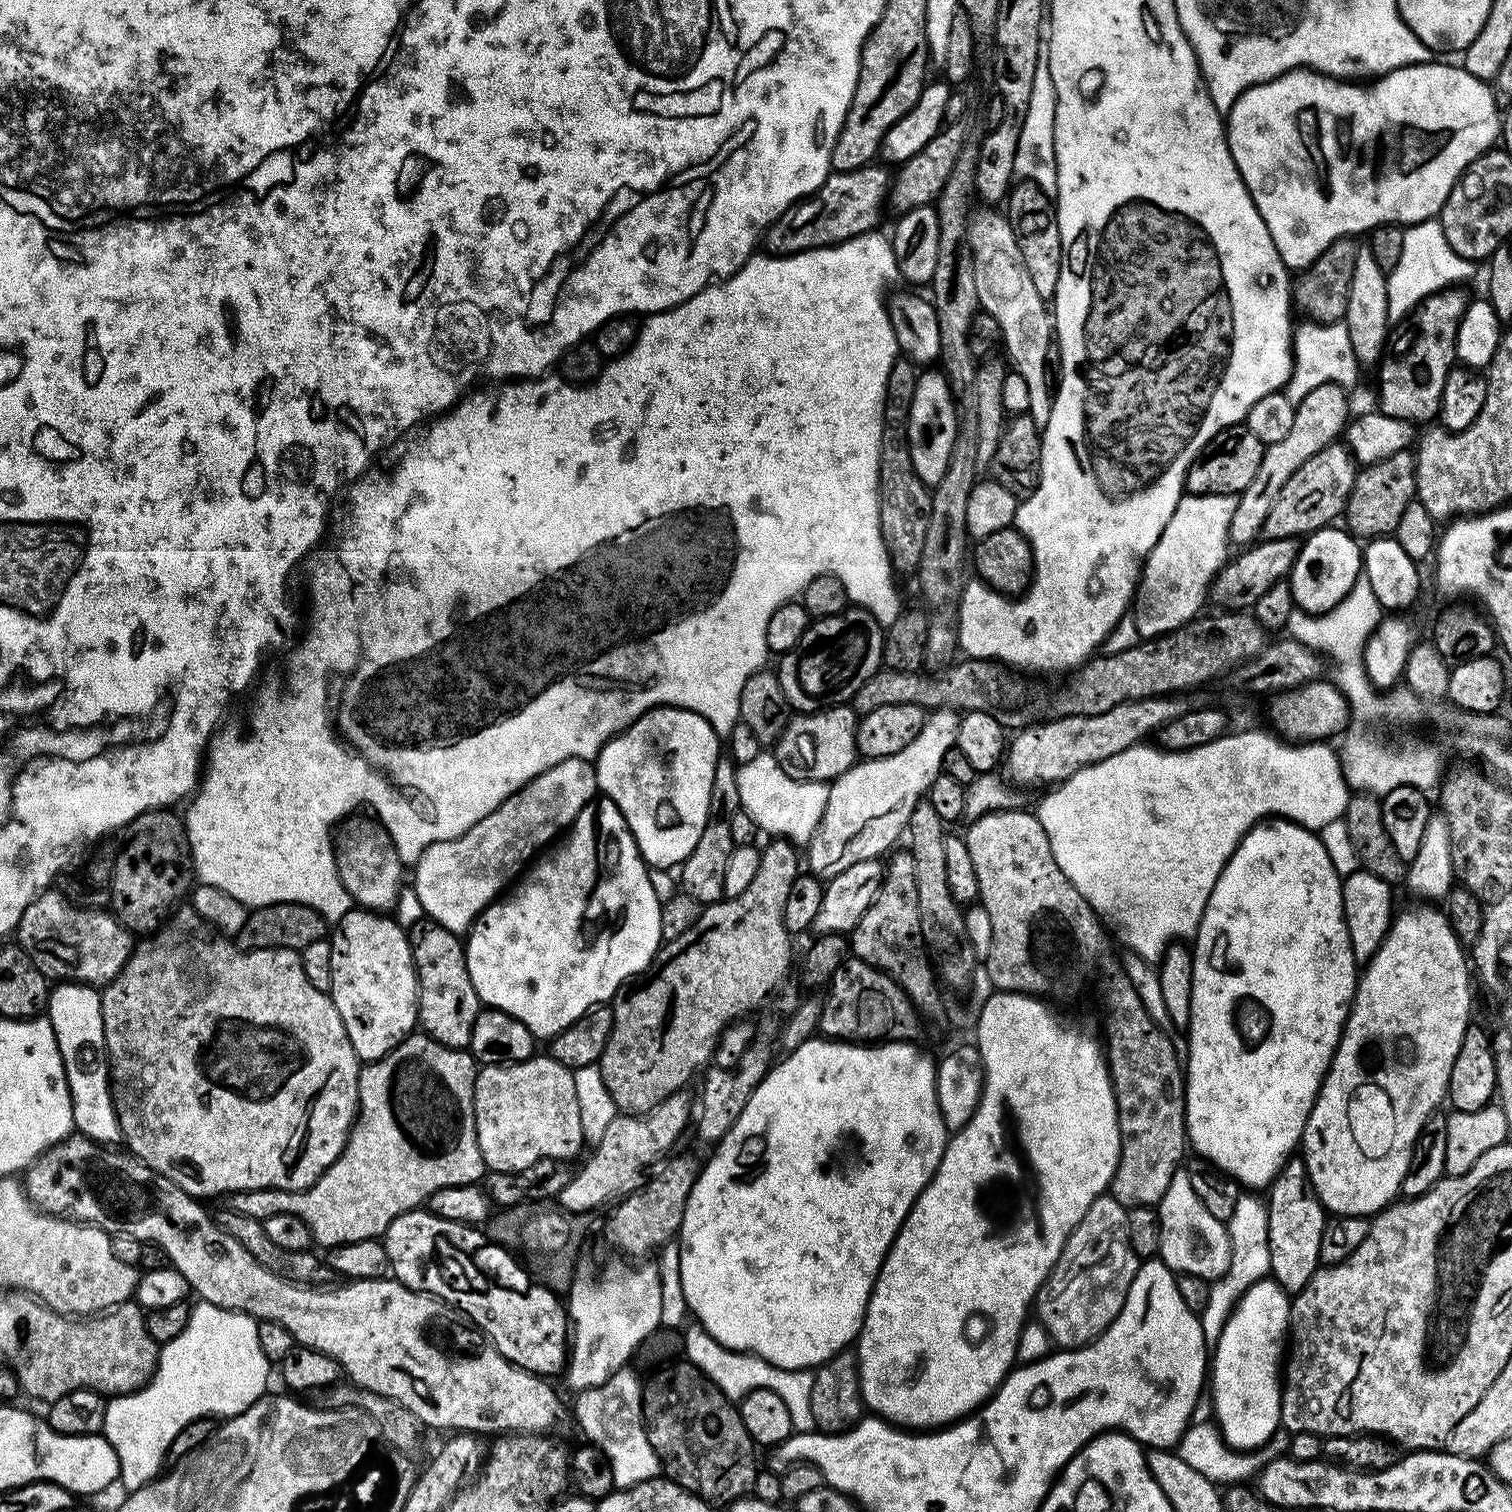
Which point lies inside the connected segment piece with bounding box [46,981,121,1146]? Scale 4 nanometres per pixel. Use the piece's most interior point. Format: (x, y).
(74, 1009)

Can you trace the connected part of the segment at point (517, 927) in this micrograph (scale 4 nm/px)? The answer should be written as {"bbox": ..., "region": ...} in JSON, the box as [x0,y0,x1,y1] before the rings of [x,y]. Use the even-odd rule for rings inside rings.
{"bbox":[464,795,662,1038],"region":[[[606,795],[593,798],[577,814],[576,821],[572,823],[570,831],[563,837],[563,840],[564,845],[553,856],[548,856],[545,860],[537,859],[523,873],[522,879],[515,885],[517,888],[513,896],[505,895],[503,898],[497,899],[477,916],[467,933],[464,944],[466,966],[470,970],[470,982],[474,982],[474,990],[478,994],[481,1005],[497,1008],[514,1018],[518,1018],[518,1022],[525,1024],[532,1035],[537,1038],[557,1036],[562,1030],[566,1030],[566,1026],[570,1026],[578,1018],[582,1018],[587,1012],[592,1011],[593,1008],[607,1005],[619,988],[625,987],[629,981],[639,976],[651,964],[652,959],[662,947],[660,938],[662,934],[661,902],[655,896],[654,888],[650,884],[649,865],[645,864],[644,859],[641,858],[636,839],[633,838],[628,824],[622,818],[618,806],[614,806],[612,799]]]}

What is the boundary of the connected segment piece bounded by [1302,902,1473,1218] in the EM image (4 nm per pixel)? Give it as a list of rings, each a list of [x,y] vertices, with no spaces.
[[[1420,902],[1416,905],[1418,905],[1417,908],[1408,908],[1405,912],[1397,911],[1395,913],[1384,940],[1363,971],[1359,973],[1356,996],[1352,999],[1352,1009],[1348,1011],[1344,1032],[1340,1035],[1336,1052],[1332,1055],[1331,1066],[1324,1074],[1318,1098],[1310,1110],[1308,1121],[1304,1127],[1302,1159],[1308,1171],[1312,1188],[1325,1209],[1340,1218],[1345,1216],[1368,1218],[1393,1203],[1394,1197],[1400,1192],[1401,1182],[1406,1178],[1406,1170],[1409,1169],[1410,1158],[1413,1156],[1420,1132],[1432,1113],[1441,1107],[1440,1102],[1442,1104],[1447,1097],[1450,1073],[1454,1066],[1454,1059],[1458,1058],[1458,1046],[1462,1046],[1462,1038],[1470,1023],[1468,1015],[1472,1012],[1473,977],[1470,975],[1470,960],[1466,955],[1465,945],[1461,943],[1447,915],[1440,908],[1439,910],[1431,908],[1433,905],[1428,902]]]

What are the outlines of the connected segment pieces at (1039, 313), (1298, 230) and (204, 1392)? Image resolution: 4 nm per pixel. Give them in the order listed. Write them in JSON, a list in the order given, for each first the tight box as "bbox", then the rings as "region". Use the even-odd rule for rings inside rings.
[{"bbox":[968,206,1054,430],"region":[[[988,206],[981,209],[981,212],[973,211],[968,221],[968,245],[974,262],[974,287],[978,290],[981,309],[991,314],[994,322],[998,322],[1002,348],[1008,351],[1007,363],[1018,374],[1022,374],[1022,379],[1026,381],[1026,390],[1030,390],[1027,415],[1031,416],[1037,427],[1043,430],[1046,422],[1050,422],[1050,410],[1054,399],[1053,389],[1051,387],[1048,389],[1048,351],[1051,348],[1053,351],[1054,348],[1054,320],[1050,315],[1049,305],[1040,297],[1030,273],[1026,271],[1026,262],[1022,262],[1022,250],[1018,250],[1018,238],[1014,238],[1014,230],[1007,215]]]},{"bbox":[1226,64,1502,270],"region":[[[1411,64],[1385,76],[1368,82],[1341,82],[1335,76],[1325,76],[1323,72],[1313,72],[1311,68],[1295,68],[1281,76],[1275,76],[1270,82],[1256,84],[1247,88],[1236,99],[1234,106],[1226,114],[1226,131],[1230,154],[1238,166],[1238,174],[1254,202],[1270,238],[1282,258],[1285,268],[1303,270],[1309,268],[1336,240],[1355,237],[1355,232],[1367,234],[1380,224],[1398,224],[1411,226],[1423,220],[1433,219],[1440,207],[1446,202],[1450,190],[1458,178],[1476,161],[1482,153],[1489,151],[1492,144],[1502,136],[1502,112],[1496,102],[1496,93],[1485,81],[1474,78],[1463,66],[1456,68],[1452,64]]]},{"bbox":[102,1301,272,1493],"region":[[[199,1301],[197,1305],[189,1311],[186,1329],[173,1342],[166,1343],[159,1349],[156,1372],[148,1383],[136,1392],[111,1397],[105,1403],[102,1434],[118,1454],[118,1478],[127,1493],[136,1492],[159,1475],[169,1446],[185,1426],[210,1417],[236,1416],[267,1393],[272,1364],[259,1345],[258,1322],[242,1312],[228,1311],[212,1303]]]}]

